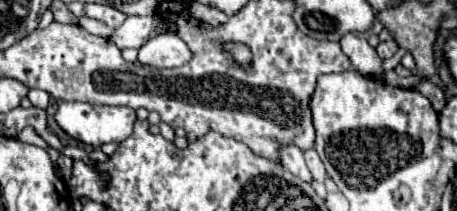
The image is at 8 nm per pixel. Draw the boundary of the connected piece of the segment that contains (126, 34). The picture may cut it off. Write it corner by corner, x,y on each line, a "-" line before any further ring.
127,16
127,20
113,30
111,40
119,48
141,48
153,34
167,32
169,28
159,16

